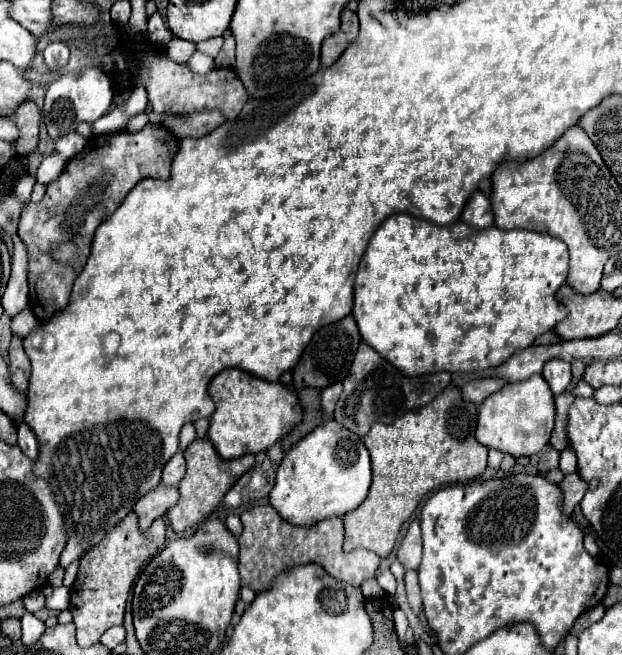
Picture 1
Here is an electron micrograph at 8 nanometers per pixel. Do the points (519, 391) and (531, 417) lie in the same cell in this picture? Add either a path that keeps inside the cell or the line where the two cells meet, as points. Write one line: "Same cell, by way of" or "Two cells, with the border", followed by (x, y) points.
Same cell, by way of (531, 403)

